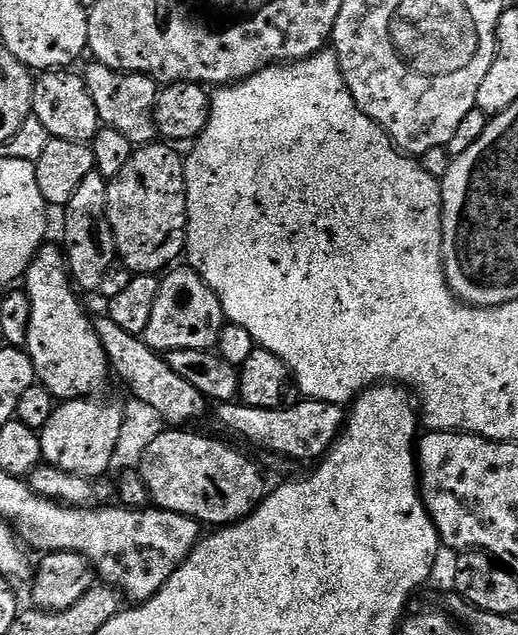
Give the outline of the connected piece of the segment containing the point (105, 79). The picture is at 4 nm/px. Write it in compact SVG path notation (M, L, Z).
M91 61L89 65L90 67L84 70L84 77L88 88L88 96L92 96L92 104L96 104L99 123L108 128L116 128L116 132L128 136L128 140L134 143L135 147L151 145L156 138L153 112L154 101L158 99L159 83L146 74L126 74L123 70L113 70L95 61Z

